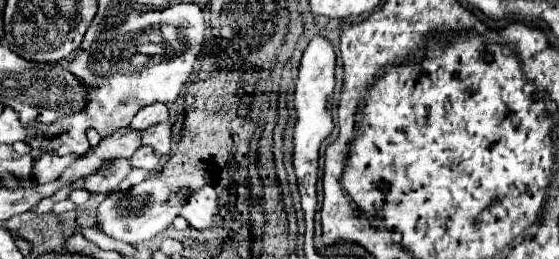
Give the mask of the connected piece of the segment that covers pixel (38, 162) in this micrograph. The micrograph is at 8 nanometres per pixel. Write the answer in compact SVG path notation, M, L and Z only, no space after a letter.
M43 153L41 157L35 159L35 179L39 183L51 183L51 181L57 181L61 177L61 173L73 165L75 161L79 161L83 155L75 155L75 153L69 153L69 155L51 155L51 153Z

